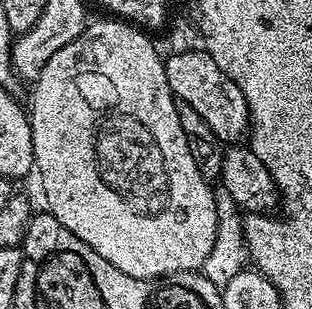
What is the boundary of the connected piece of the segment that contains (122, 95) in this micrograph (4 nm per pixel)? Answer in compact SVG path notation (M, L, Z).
M117 17L101 19L98 23L90 22L85 31L71 45L63 45L43 65L39 77L32 84L33 104L28 104L27 114L31 133L33 134L33 162L36 174L41 174L41 191L45 194L48 214L57 220L75 237L79 237L99 257L107 257L115 269L123 269L136 279L159 279L166 275L174 275L180 271L200 272L207 261L208 254L215 245L216 237L216 197L210 180L204 179L195 165L195 157L191 157L191 149L187 149L187 137L183 137L183 125L179 125L177 100L173 97L171 85L167 85L165 59L153 48L146 32L140 26Z

